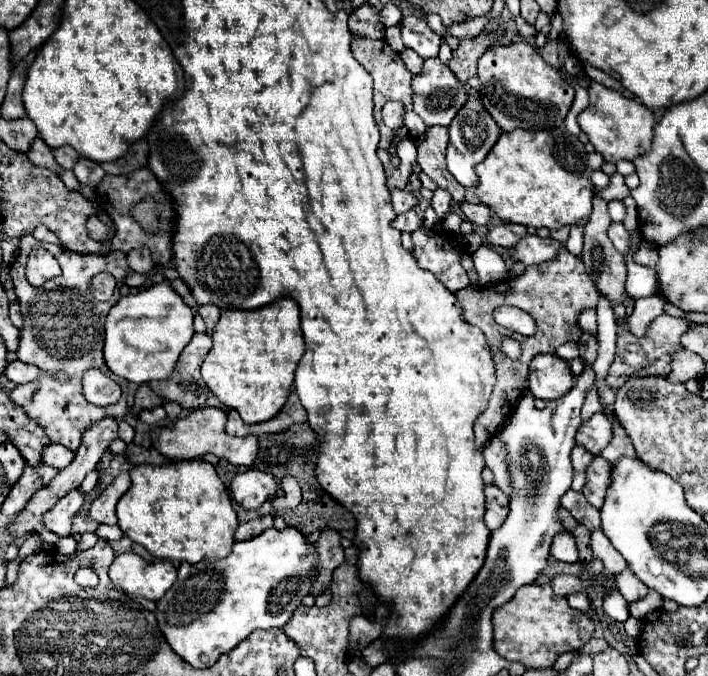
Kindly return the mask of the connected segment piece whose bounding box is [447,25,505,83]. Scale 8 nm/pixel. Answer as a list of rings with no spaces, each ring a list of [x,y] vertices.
[[[499,25],[499,27],[491,29],[491,31],[485,29],[477,37],[465,37],[465,39],[461,39],[461,43],[453,51],[453,57],[447,63],[447,67],[457,75],[459,81],[467,83],[469,77],[477,75],[477,61],[479,61],[481,53],[485,53],[485,49],[491,47],[503,35],[505,35],[505,27]]]

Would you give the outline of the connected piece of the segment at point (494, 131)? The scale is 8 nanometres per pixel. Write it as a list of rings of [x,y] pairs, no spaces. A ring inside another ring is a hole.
[[[469,89],[469,101],[465,107],[455,115],[453,123],[449,125],[449,147],[447,147],[447,167],[449,173],[463,185],[463,187],[475,187],[477,185],[477,173],[475,165],[483,161],[483,157],[491,151],[495,141],[499,139],[501,129],[493,121],[493,117],[485,111],[485,107],[477,101],[475,89]]]

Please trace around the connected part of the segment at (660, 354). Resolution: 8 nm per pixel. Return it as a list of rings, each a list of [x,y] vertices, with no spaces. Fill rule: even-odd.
[[[659,315],[647,329],[645,337],[635,337],[629,333],[627,325],[621,325],[619,329],[619,339],[617,339],[617,357],[609,369],[607,375],[607,385],[611,389],[619,389],[627,379],[631,377],[647,377],[647,375],[669,375],[671,371],[671,353],[681,349],[679,337],[687,331],[685,319],[669,317],[669,315]]]

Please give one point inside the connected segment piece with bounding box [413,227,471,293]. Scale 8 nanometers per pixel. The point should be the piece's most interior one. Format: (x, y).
(436, 252)

